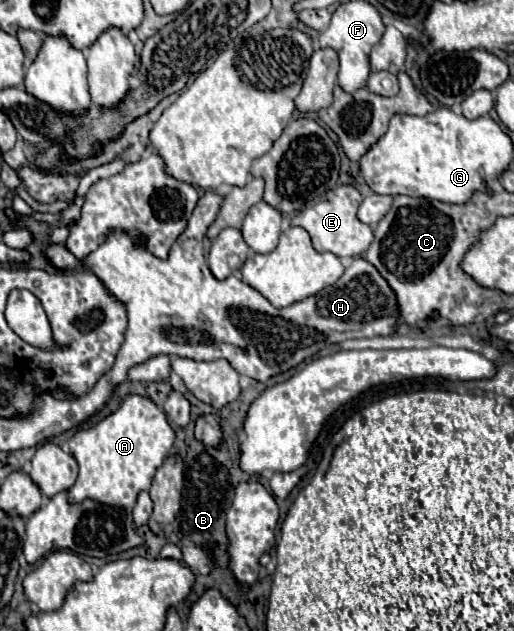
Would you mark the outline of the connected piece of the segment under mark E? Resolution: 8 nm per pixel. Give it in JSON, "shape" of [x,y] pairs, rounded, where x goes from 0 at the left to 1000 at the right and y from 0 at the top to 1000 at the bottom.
{"shape":[[[665,293],[665,296],[642,300],[623,322],[572,341],[564,347],[564,357],[580,357],[580,360],[595,363],[607,379],[607,391],[619,401],[634,401],[634,398],[650,401],[673,428],[685,420],[677,415],[679,409],[704,404],[716,395],[716,388],[724,385],[724,360],[700,353],[693,344],[693,331],[696,331],[700,319],[704,319],[704,309],[685,293]]]}

